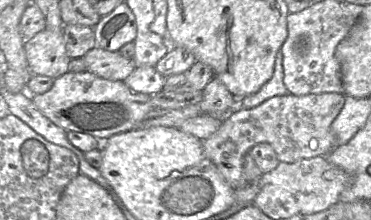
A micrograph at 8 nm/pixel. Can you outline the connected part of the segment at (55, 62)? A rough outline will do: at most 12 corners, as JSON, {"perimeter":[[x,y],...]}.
{"perimeter":[[45,29],[24,40],[33,75],[68,72],[62,31]]}

